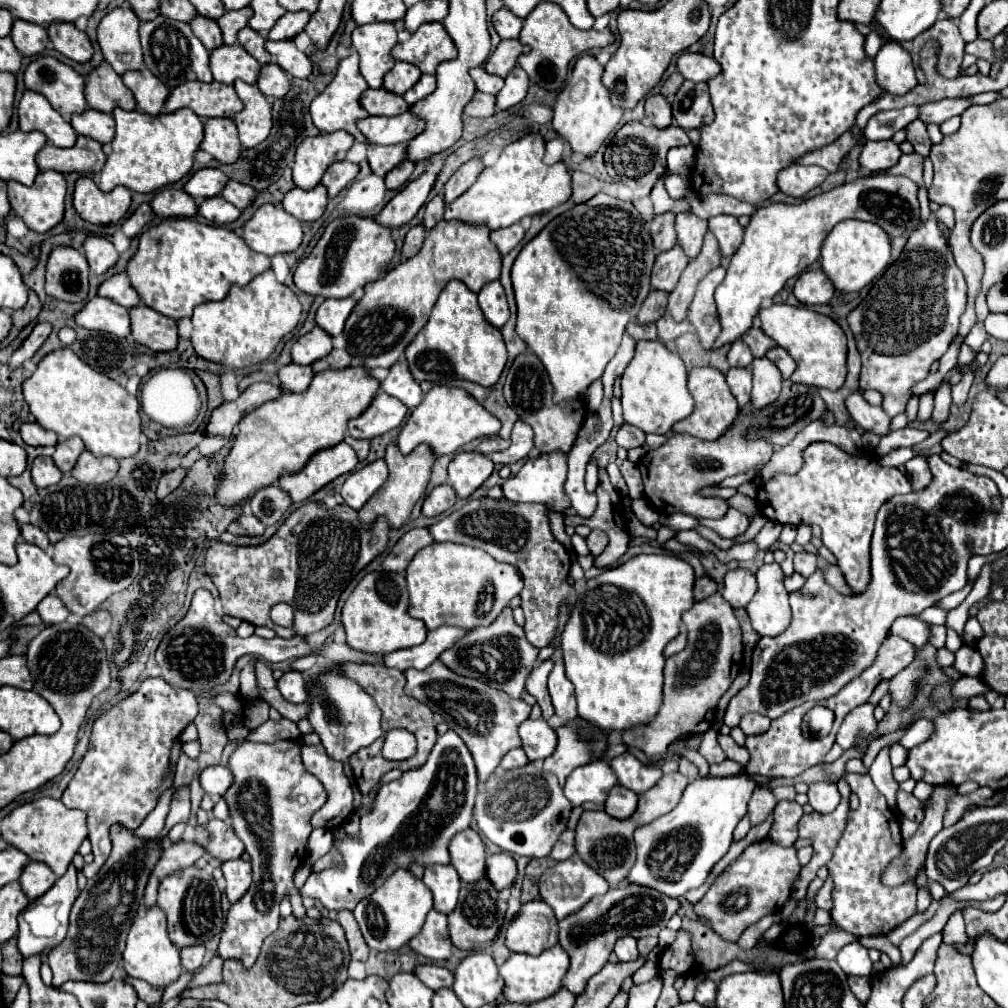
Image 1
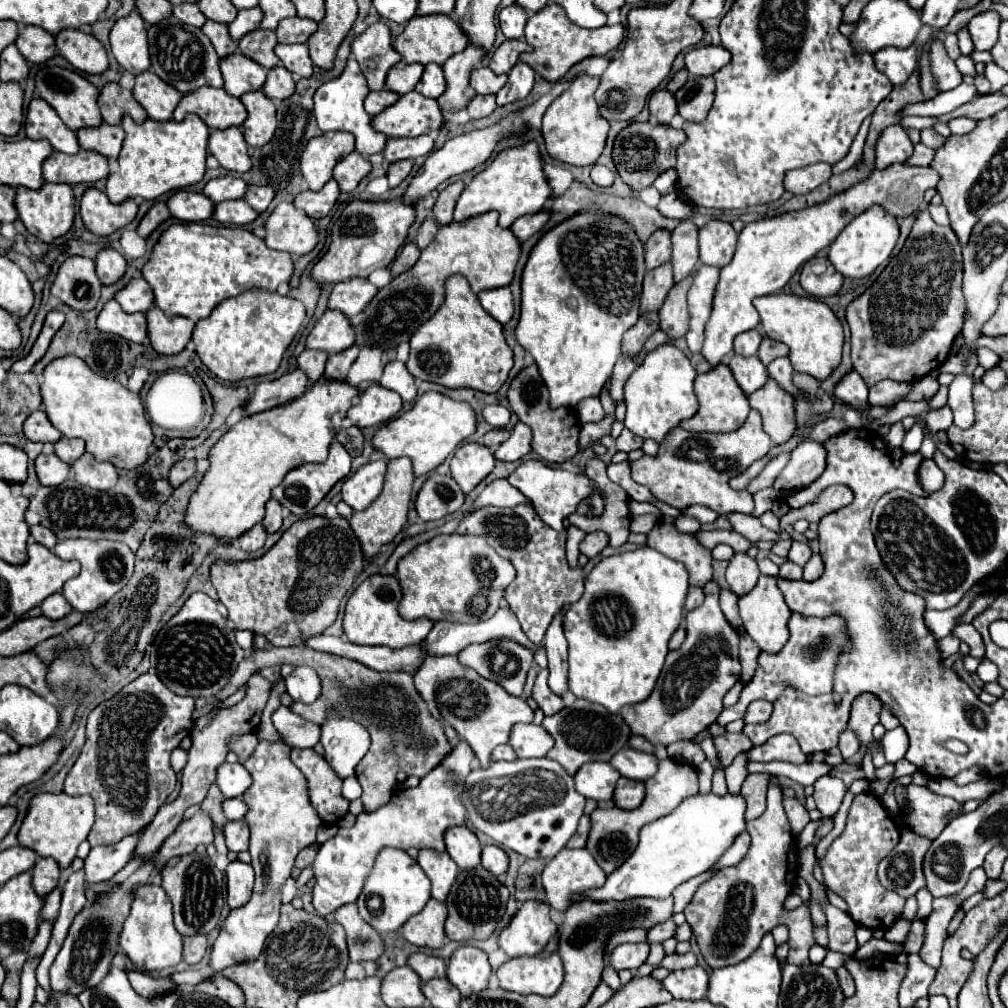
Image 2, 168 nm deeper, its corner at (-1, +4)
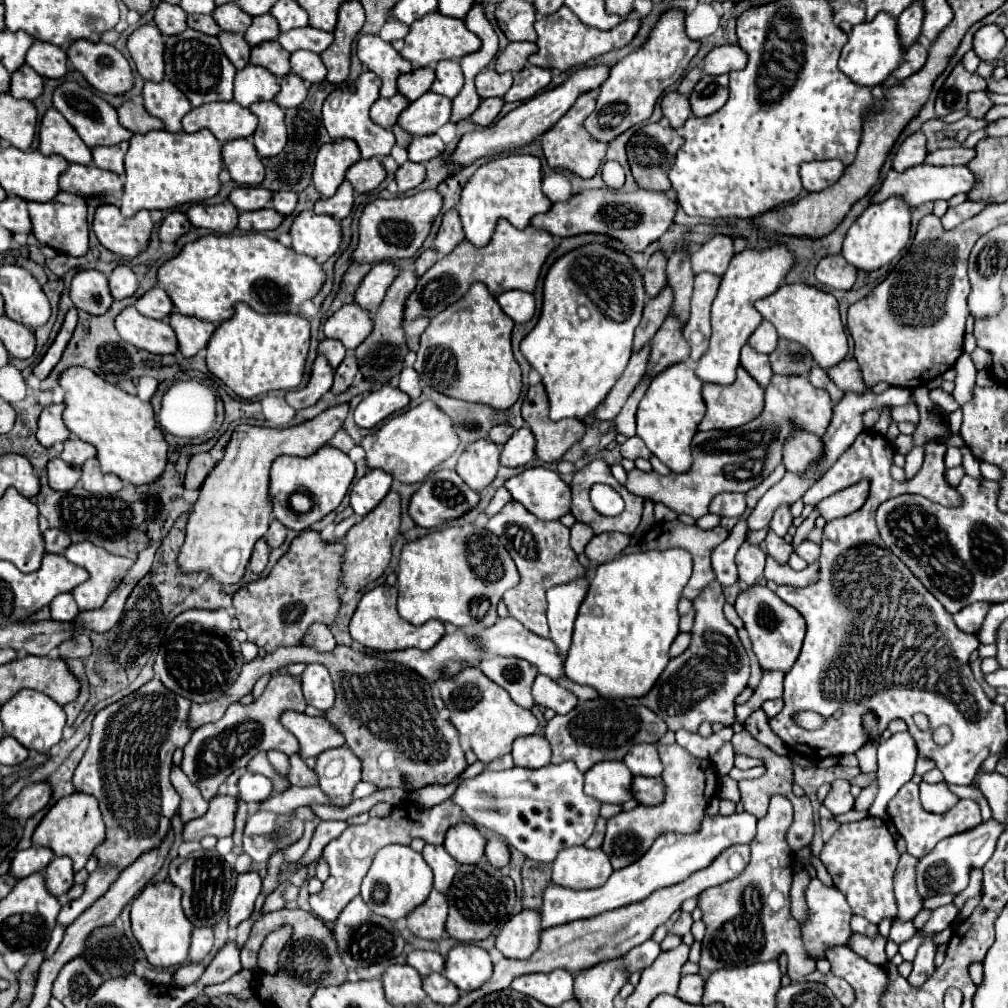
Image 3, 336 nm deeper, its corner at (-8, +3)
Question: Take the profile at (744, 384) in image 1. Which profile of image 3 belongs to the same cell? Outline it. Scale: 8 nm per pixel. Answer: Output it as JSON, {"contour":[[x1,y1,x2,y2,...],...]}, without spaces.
{"contour":[[746,344,742,348,742,358,740,358,740,364,742,368,762,386,766,388,770,378,772,378,772,368,770,368,770,362,768,362,768,356,766,354,760,354,756,352,750,344]]}

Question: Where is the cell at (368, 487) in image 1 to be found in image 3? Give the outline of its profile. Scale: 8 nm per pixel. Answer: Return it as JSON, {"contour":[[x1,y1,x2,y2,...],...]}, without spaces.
{"contour":[[368,470,350,492,350,504,358,516,374,510,392,488,392,476,384,470]]}

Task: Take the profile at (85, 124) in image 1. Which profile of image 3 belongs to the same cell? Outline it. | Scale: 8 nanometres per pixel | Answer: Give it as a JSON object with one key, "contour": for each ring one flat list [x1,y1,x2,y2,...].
{"contour":[[122,142,120,146,96,146,92,150,94,164,102,170,114,172,114,174,124,174,124,154,128,150,128,144]]}

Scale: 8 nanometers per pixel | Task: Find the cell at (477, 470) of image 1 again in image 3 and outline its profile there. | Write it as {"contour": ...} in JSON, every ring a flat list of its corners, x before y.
{"contour":[[482,438,464,448,464,452,458,458,456,472,472,490,480,492,496,478,500,466,498,458,500,458,498,446,492,440]]}

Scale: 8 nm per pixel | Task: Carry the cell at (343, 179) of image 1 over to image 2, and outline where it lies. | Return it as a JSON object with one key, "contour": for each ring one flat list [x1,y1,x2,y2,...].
{"contour":[[351,153,347,157,343,157,335,169,333,169,333,179,339,183,339,189,341,191,353,191,359,181,371,171,371,163,357,155,357,153]]}

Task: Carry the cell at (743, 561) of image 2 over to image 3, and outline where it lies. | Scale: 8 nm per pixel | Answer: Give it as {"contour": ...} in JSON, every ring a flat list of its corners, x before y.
{"contour":[[744,542,736,554,736,566,738,566,740,582,746,586,756,584,762,576,764,562,766,562,766,554,760,550,760,546]]}

